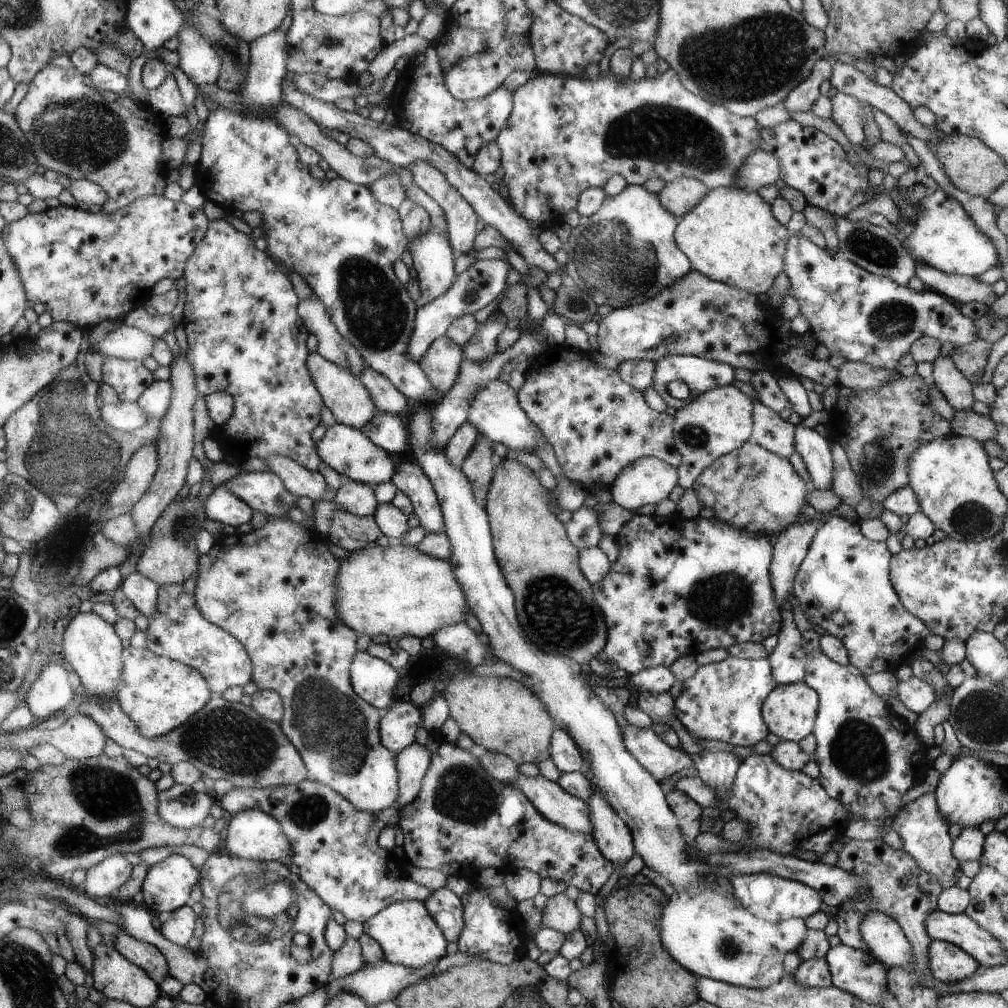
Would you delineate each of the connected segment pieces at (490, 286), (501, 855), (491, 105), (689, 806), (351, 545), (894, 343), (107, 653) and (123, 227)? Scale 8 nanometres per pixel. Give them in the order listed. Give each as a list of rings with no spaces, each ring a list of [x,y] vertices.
[[[476,260],[465,271],[457,275],[453,287],[444,296],[433,300],[430,304],[421,304],[417,311],[416,326],[410,335],[409,355],[420,362],[422,356],[426,354],[426,350],[430,348],[430,344],[444,336],[454,320],[473,315],[488,306],[490,302],[494,302],[496,298],[500,298],[506,288],[506,278],[508,278],[510,270],[512,270],[512,266],[506,260]]]
[[[440,739],[438,750],[431,755],[418,798],[398,809],[398,816],[400,822],[396,825],[402,828],[404,834],[402,848],[408,864],[414,868],[438,870],[447,877],[458,876],[473,882],[485,868],[507,873],[526,868],[539,874],[541,879],[560,880],[567,886],[596,896],[615,869],[614,864],[606,860],[593,834],[570,832],[562,825],[546,820],[521,789],[502,784],[502,781],[490,776],[482,768],[477,752],[444,739]]]
[[[430,44],[425,52],[412,56],[400,72],[400,80],[391,96],[391,106],[398,117],[398,127],[440,145],[471,169],[477,160],[477,152],[485,144],[492,143],[509,122],[513,112],[513,96],[514,90],[506,88],[503,83],[500,87],[459,101],[445,84],[440,58]]]
[[[673,790],[668,794],[668,803],[680,821],[681,831],[684,833],[685,840],[693,844],[694,838],[700,834],[700,816],[702,808],[698,806],[693,797],[686,796],[685,792]]]
[[[344,510],[334,511],[330,526],[327,538],[335,546],[340,546],[350,553],[368,548],[381,535],[374,517],[360,518]]]
[[[792,234],[785,254],[785,272],[790,278],[790,294],[798,300],[799,312],[809,322],[809,332],[812,332],[816,344],[824,345],[830,355],[837,353],[850,362],[895,370],[900,358],[921,337],[936,338],[942,343],[952,343],[955,347],[966,346],[979,339],[974,321],[964,316],[954,306],[954,302],[950,302],[941,293],[925,288],[916,291],[907,284],[901,285],[897,281],[869,273],[853,261],[834,258],[826,251],[826,248],[820,248],[808,238]]]
[[[79,612],[68,624],[59,648],[66,662],[77,674],[77,684],[84,687],[92,698],[114,698],[116,700],[117,679],[122,677],[124,660],[122,658],[122,640],[116,626],[101,616],[90,612]]]
[[[150,195],[111,214],[62,205],[47,208],[39,214],[29,213],[22,220],[8,224],[3,238],[10,246],[10,256],[14,256],[21,270],[30,302],[45,304],[54,321],[75,324],[89,332],[101,322],[122,320],[131,310],[142,307],[150,298],[150,288],[162,278],[177,282],[208,226],[209,218],[202,208]]]

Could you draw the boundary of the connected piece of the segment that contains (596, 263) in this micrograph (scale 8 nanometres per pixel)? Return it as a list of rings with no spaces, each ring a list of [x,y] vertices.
[[[628,185],[618,195],[606,195],[600,210],[590,218],[581,217],[580,225],[571,228],[567,242],[568,280],[578,284],[598,306],[606,304],[613,310],[628,308],[656,296],[663,287],[690,272],[690,259],[682,252],[676,241],[676,230],[680,220],[661,203],[659,196],[648,194],[644,185]]]

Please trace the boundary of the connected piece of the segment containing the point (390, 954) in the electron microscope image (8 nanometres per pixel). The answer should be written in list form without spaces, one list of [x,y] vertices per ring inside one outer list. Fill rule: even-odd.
[[[402,900],[390,904],[363,923],[363,932],[382,947],[384,960],[394,964],[422,968],[438,962],[447,954],[449,941],[446,940],[436,918],[429,912],[428,906],[422,901]]]

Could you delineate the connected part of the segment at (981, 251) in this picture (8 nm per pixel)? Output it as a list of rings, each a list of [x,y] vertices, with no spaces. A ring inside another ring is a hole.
[[[941,187],[918,202],[918,216],[912,232],[901,240],[915,262],[934,266],[946,274],[978,277],[999,265],[999,255],[992,240],[974,224],[962,205]]]

